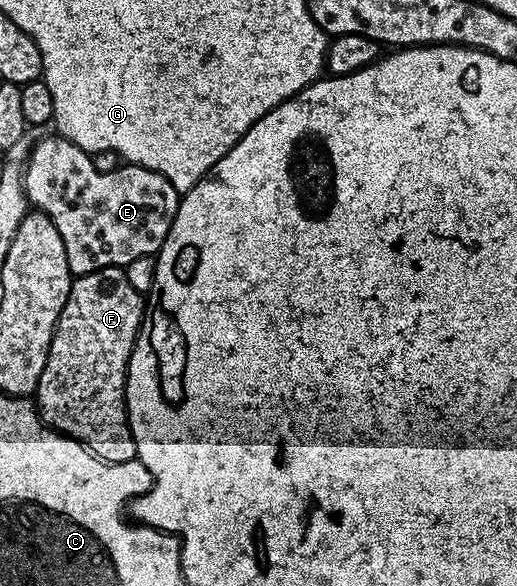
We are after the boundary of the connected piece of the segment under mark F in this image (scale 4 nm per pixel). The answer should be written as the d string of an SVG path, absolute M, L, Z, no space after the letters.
M111 266L73 277L70 296L66 296L66 304L58 316L46 368L42 368L42 380L38 380L34 395L34 405L46 426L78 440L93 456L107 462L137 461L136 441L128 423L126 383L128 361L145 317L145 299L130 285L123 268Z

